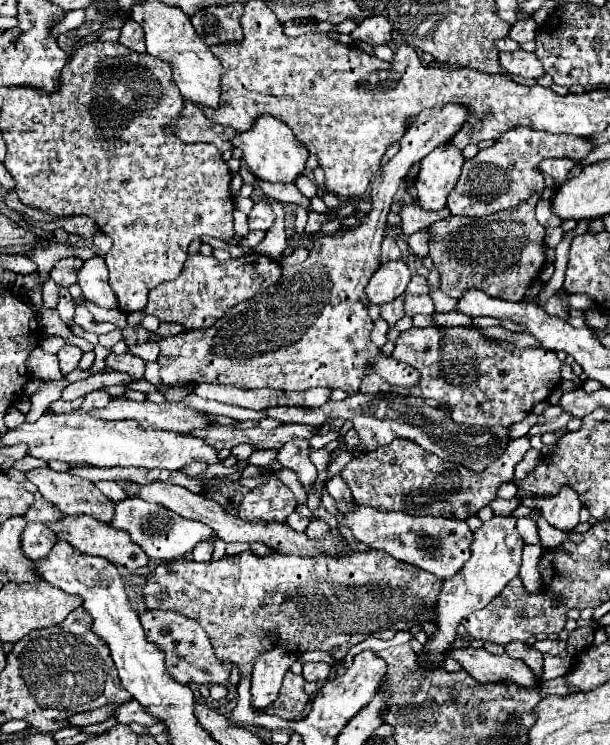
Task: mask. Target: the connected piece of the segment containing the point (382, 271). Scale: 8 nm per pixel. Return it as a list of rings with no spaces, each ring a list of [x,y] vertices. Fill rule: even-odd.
[[[403,260],[385,262],[367,284],[369,306],[381,306],[399,298],[411,280],[411,270]]]

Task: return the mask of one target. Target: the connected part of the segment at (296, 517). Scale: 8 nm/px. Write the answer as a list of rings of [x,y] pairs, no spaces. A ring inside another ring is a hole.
[[[293,512],[293,514],[289,514],[287,516],[287,520],[285,520],[291,528],[295,528],[295,530],[299,530],[299,532],[305,532],[305,528],[307,528],[307,524],[309,524],[309,518],[305,518],[305,516],[301,516],[299,512]]]

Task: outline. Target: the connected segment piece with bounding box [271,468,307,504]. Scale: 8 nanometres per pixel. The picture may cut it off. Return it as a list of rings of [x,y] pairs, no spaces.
[[[281,468],[279,472],[273,472],[271,476],[273,476],[273,478],[278,478],[288,488],[290,488],[290,490],[295,495],[296,502],[299,502],[299,504],[305,504],[305,502],[307,502],[307,496],[303,496],[303,488],[301,488],[301,484],[299,484],[297,475],[295,472],[293,472],[293,470],[288,468]]]

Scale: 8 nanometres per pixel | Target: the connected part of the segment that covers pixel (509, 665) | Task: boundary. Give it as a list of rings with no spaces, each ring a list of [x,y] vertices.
[[[455,648],[447,654],[457,660],[461,668],[467,670],[475,680],[483,680],[483,684],[489,680],[515,680],[515,684],[523,684],[525,688],[539,684],[523,660],[515,660],[507,654],[495,656],[483,648]]]

